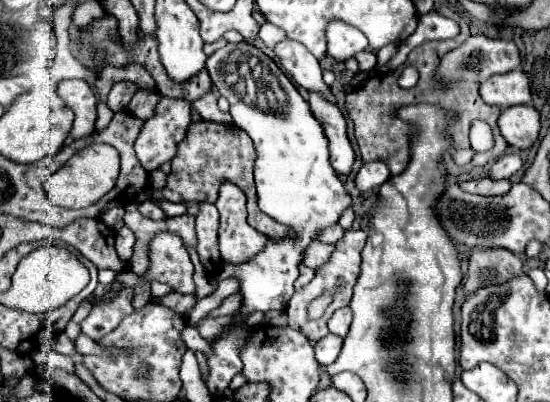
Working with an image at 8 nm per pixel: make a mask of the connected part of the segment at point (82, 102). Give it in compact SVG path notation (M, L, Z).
M62 80L58 86L58 96L76 114L70 136L78 140L92 134L96 122L96 96L92 88L84 80Z

